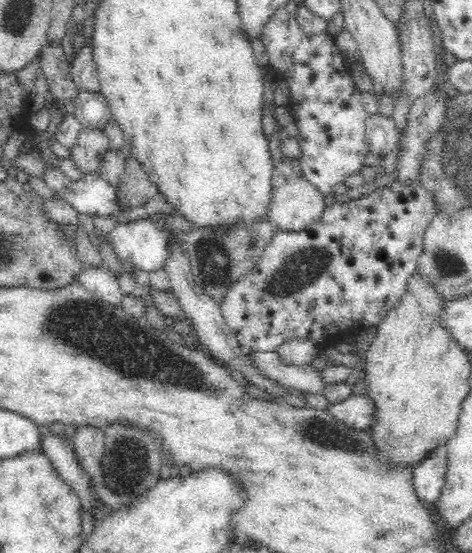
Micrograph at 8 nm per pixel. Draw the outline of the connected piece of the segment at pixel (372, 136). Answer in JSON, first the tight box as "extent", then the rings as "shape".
{"extent":[365,112,399,158],"shape":[[[378,112],[370,114],[365,122],[365,137],[369,152],[383,158],[390,155],[397,146],[399,130],[393,117]]]}

